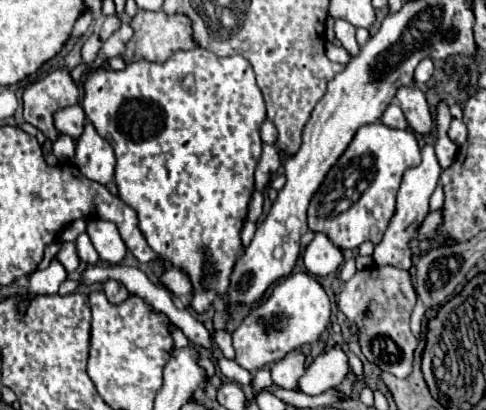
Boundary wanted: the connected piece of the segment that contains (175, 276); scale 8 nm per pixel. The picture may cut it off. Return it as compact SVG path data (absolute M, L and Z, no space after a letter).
M180 267L168 269L162 275L162 283L176 297L186 297L192 293L192 283L188 283L188 275L184 275L184 271L180 271Z

